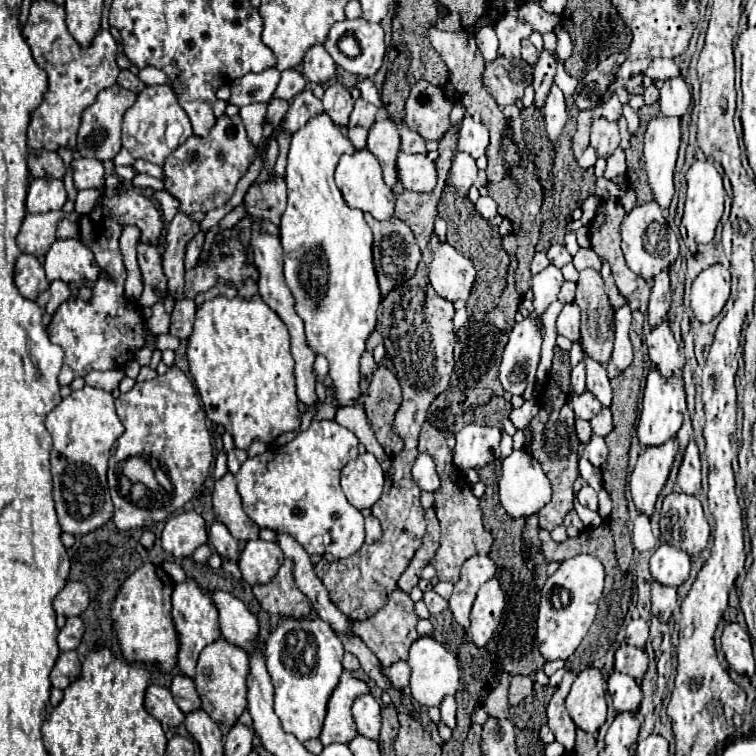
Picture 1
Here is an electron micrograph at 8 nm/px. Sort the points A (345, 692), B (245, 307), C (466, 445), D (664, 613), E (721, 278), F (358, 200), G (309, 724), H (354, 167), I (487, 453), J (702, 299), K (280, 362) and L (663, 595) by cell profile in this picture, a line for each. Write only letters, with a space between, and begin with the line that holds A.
A
B K
C I
D L
E J
F H
G

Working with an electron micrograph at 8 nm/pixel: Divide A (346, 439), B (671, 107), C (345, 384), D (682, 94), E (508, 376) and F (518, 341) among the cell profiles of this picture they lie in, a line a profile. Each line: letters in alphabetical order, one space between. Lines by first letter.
A
B D
C
E F

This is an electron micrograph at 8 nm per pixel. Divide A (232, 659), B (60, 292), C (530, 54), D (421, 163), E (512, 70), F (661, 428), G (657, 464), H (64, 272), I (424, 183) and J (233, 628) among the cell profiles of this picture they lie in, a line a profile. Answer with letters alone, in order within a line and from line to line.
A
B
C
D I
E
F
G
H
J

